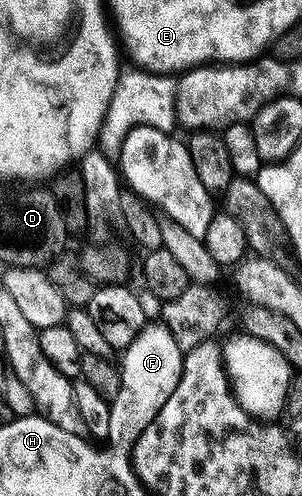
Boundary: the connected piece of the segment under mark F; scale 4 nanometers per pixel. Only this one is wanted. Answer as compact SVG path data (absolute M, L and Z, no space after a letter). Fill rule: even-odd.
M147 325L136 341L120 355L121 389L110 401L109 437L122 439L122 443L135 443L152 425L154 418L164 409L164 401L172 397L172 389L182 376L184 353L178 348L165 325Z

